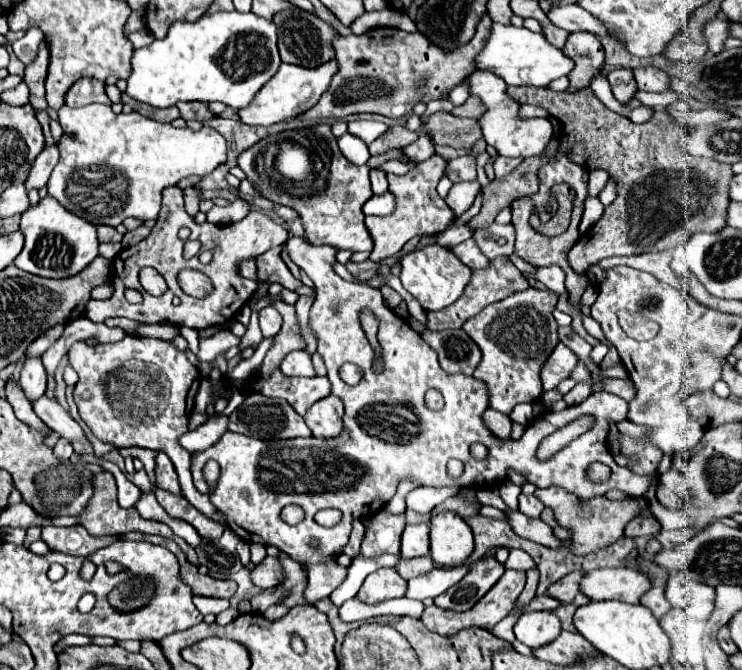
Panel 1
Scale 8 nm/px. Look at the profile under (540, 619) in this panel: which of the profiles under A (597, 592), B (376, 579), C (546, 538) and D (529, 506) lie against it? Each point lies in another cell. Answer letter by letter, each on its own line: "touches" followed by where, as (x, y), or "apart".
A: apart
B: apart
C: apart
D: apart

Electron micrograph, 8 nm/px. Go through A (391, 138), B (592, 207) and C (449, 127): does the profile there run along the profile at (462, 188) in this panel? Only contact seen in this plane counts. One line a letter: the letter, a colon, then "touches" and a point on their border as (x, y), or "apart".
A: apart
B: apart
C: apart

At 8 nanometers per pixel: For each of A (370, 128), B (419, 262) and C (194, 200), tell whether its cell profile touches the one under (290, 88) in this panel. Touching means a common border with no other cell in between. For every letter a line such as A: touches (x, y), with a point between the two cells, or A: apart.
A: apart
B: apart
C: apart

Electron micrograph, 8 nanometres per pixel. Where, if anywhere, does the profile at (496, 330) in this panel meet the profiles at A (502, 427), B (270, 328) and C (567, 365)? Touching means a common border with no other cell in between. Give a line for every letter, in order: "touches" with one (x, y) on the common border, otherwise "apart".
A: touches (498, 410)
B: apart
C: touches (543, 367)

